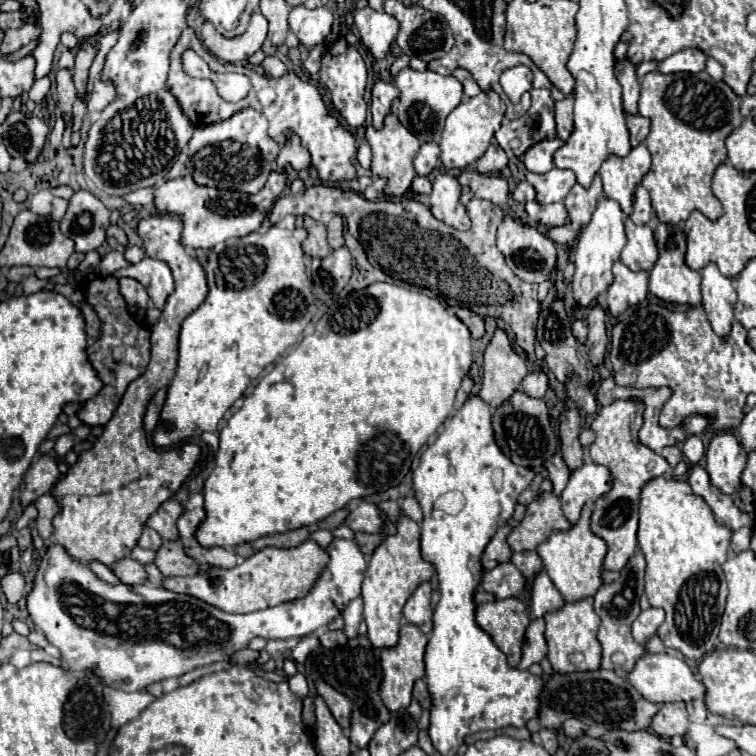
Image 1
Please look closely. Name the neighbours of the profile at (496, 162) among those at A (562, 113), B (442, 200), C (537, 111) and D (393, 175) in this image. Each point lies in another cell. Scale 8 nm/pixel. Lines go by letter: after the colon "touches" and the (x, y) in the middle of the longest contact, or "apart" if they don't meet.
A: apart
B: apart
C: touches (501, 147)
D: apart

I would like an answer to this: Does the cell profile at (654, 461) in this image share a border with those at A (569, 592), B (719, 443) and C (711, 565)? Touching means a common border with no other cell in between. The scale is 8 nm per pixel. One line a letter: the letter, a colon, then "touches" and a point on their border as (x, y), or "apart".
A: touches (598, 535)
B: apart
C: touches (639, 504)

